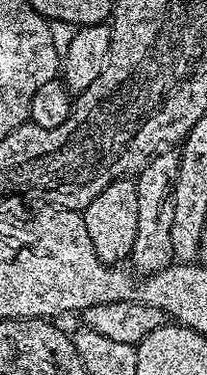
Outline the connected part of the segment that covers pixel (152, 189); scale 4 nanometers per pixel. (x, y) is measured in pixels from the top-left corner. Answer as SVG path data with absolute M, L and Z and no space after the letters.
M176 149L163 150L160 154L156 154L136 175L139 225L135 227L135 244L133 245L131 262L134 262L132 265L142 275L154 274L156 270L162 270L164 266L168 266L174 261L171 248L171 219L175 208L173 189L178 168L178 151Z

